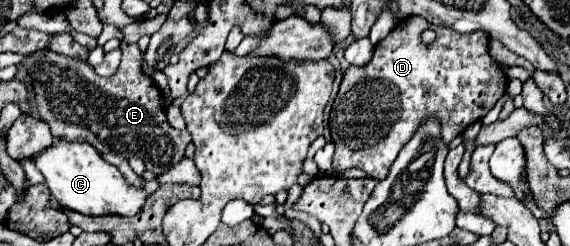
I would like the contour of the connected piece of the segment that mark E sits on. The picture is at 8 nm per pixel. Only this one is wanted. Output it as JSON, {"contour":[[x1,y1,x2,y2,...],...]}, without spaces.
{"contour":[[123,43,121,49,123,49,123,59,119,71,113,77,99,77,87,61,79,61,75,57,63,57,59,53,51,53,49,49,41,49,25,55,23,67,33,79,35,115,51,127,53,137,63,137,65,141,89,141,99,153,113,151,125,159,137,155,145,161,147,171,159,175,167,173,173,165,177,165,183,159,185,147,187,143,191,143,191,135,187,131,177,131,169,125,165,117,165,107,161,107,163,95,159,87,153,83,153,79,145,75,141,69,143,53,139,51,139,47,135,43]]}

